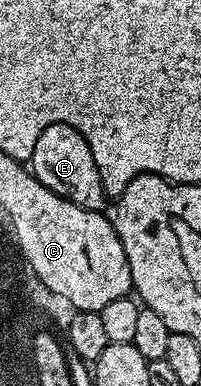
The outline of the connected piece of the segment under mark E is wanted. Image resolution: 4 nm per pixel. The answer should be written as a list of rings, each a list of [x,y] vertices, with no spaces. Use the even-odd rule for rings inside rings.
[[[64,123],[46,126],[33,147],[29,169],[35,179],[41,181],[50,192],[78,205],[79,208],[100,212],[103,209],[102,206],[107,203],[96,159],[89,149],[88,142],[73,126]]]

